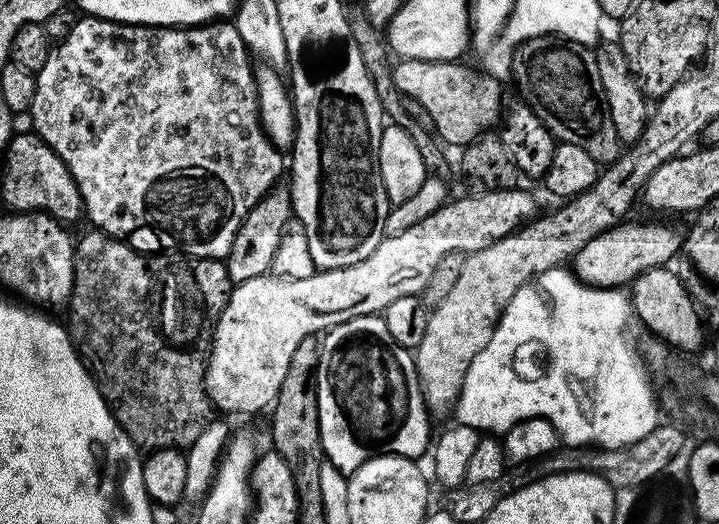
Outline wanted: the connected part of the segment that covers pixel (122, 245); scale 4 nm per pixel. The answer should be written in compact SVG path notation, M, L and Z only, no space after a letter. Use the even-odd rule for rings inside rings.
M91 230L84 237L75 241L75 256L73 258L74 282L72 293L66 305L68 320L66 327L68 337L71 338L76 353L80 355L80 361L84 363L88 373L92 375L92 383L95 391L99 392L100 399L106 402L109 413L116 419L117 429L125 432L137 449L157 450L162 448L174 448L187 450L195 439L206 430L209 421L213 419L214 407L208 399L207 390L204 387L205 365L208 363L209 347L212 343L212 333L215 330L217 318L225 305L233 295L234 283L227 273L224 260L209 260L198 256L184 254L145 254L143 256L139 247L123 240L116 240L105 232Z

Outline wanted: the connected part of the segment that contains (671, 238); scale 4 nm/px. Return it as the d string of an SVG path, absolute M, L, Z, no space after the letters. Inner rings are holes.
M629 222L613 224L602 234L590 238L590 242L586 242L586 246L582 246L582 250L578 250L578 254L570 261L570 268L577 280L592 288L623 289L625 286L631 285L637 276L651 268L663 268L671 265L673 263L671 260L675 261L681 255L684 238L685 233L679 232L672 224L629 224Z

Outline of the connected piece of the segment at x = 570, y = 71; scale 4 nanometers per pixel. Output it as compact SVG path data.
M561 36L532 37L516 48L510 80L520 91L519 99L539 116L546 130L559 143L582 146L600 166L621 158L622 143L610 118L596 52L591 47Z

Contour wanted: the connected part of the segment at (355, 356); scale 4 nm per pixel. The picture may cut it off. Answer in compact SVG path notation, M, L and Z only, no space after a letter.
M355 314L348 321L342 321L323 333L316 368L321 449L327 463L332 463L343 474L356 472L362 462L371 456L379 456L376 448L392 448L392 436L396 436L396 432L400 432L400 424L408 420L404 400L408 400L408 392L412 392L412 380L408 380L408 368L404 368L407 350L394 340L380 314Z

